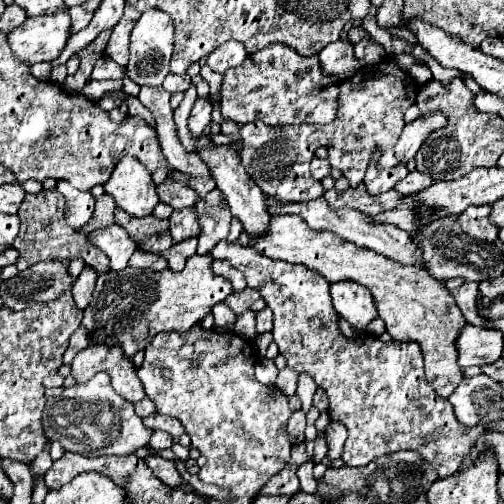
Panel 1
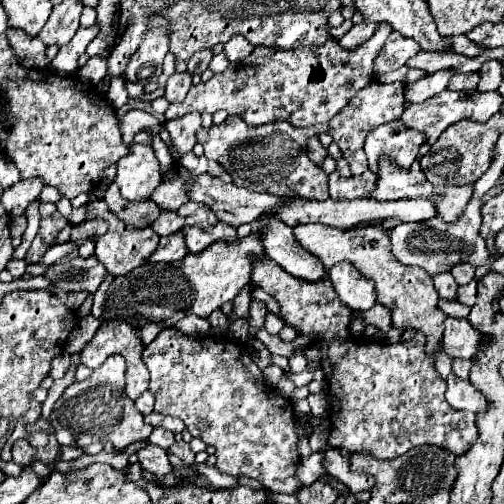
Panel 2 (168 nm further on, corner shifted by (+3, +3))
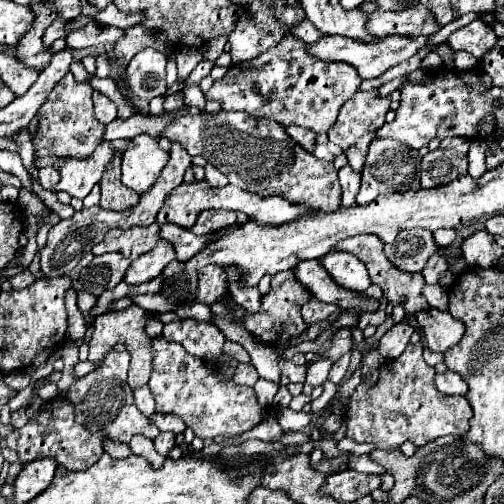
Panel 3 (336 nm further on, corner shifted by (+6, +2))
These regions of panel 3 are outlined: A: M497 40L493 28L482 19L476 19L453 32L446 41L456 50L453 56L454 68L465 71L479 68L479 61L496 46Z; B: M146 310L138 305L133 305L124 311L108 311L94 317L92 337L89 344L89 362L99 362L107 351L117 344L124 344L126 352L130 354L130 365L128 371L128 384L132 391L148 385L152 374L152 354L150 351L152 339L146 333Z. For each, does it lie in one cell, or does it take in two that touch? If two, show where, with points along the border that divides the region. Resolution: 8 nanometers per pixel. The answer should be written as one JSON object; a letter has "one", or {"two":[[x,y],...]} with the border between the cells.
{"A":{"two":[[456,51],[463,49],[479,60]]},"B":"one"}

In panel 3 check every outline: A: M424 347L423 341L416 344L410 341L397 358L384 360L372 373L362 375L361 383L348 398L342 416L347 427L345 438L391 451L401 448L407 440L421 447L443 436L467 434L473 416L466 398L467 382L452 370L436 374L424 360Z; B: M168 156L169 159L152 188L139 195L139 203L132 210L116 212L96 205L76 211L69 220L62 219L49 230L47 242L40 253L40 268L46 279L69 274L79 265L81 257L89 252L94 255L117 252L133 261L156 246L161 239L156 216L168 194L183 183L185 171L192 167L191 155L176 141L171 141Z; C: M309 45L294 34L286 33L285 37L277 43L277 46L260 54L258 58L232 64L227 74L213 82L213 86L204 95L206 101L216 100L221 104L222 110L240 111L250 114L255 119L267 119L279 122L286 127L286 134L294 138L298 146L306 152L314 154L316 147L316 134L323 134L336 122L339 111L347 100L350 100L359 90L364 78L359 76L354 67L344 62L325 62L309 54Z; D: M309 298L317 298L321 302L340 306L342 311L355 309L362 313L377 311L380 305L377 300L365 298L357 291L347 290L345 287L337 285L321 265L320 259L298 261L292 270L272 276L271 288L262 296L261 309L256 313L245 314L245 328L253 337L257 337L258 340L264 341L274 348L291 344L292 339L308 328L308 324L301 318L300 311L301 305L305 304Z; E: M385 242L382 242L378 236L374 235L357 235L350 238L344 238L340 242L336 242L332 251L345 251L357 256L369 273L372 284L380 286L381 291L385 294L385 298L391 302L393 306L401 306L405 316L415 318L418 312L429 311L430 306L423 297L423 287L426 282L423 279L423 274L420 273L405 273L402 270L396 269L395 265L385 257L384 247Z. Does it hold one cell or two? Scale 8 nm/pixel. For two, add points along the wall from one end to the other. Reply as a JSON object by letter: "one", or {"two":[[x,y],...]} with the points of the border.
{"A":{"two":[[436,374],[433,377],[433,381],[440,391],[448,395],[462,395],[465,397]]},"B":{"two":[[155,222],[148,225],[132,225],[128,228],[113,227],[92,251]]},"C":{"two":[[286,127],[298,125],[310,129],[315,134]]},"D":{"two":[[292,268],[294,278],[312,297]]},"E":"one"}

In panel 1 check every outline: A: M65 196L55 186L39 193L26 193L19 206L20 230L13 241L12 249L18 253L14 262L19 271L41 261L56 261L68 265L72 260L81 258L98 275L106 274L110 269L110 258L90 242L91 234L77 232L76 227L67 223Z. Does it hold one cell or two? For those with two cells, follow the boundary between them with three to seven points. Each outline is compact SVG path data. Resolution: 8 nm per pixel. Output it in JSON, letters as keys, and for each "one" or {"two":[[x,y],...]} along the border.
{"A":"one"}

